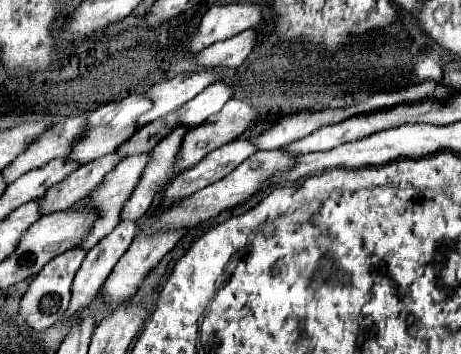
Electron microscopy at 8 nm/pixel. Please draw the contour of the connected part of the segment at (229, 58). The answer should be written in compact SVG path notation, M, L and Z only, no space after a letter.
M248 29L248 31L242 31L240 35L234 35L232 39L206 47L194 59L204 69L218 69L218 67L236 69L248 57L254 43L256 43L256 31Z

